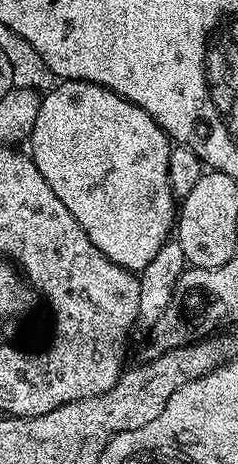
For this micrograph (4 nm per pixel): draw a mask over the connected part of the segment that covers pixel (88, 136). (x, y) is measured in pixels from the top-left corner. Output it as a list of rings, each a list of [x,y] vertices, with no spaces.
[[[64,80],[56,85],[48,96],[44,95],[40,99],[37,122],[33,122],[33,134],[29,141],[29,155],[34,160],[37,170],[41,170],[41,178],[45,178],[45,182],[49,182],[49,190],[53,190],[53,194],[57,194],[57,198],[61,198],[61,202],[65,202],[65,210],[69,210],[69,214],[73,214],[73,218],[77,218],[81,230],[85,230],[85,234],[89,234],[89,242],[93,242],[93,246],[97,246],[97,250],[101,250],[101,254],[105,254],[105,258],[117,262],[117,266],[139,274],[149,262],[152,262],[163,244],[169,240],[177,224],[177,197],[169,186],[169,154],[173,141],[167,131],[152,116],[145,114],[145,110],[141,110],[141,106],[131,104],[105,86],[90,84],[84,80]]]

